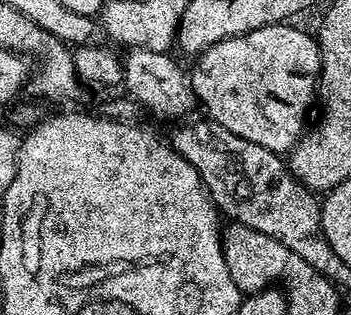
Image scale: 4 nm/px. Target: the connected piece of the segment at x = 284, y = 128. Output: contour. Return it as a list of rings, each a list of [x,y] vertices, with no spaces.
[[[278,23],[259,27],[250,33],[238,37],[227,37],[207,47],[196,58],[193,73],[188,74],[193,95],[209,108],[208,116],[217,121],[231,135],[239,135],[243,139],[251,139],[251,143],[259,143],[259,147],[267,147],[273,153],[285,155],[301,139],[307,128],[305,116],[309,113],[309,104],[314,104],[315,94],[319,89],[321,75],[321,49],[317,46],[317,38],[312,32],[304,33],[296,29],[293,23]]]

